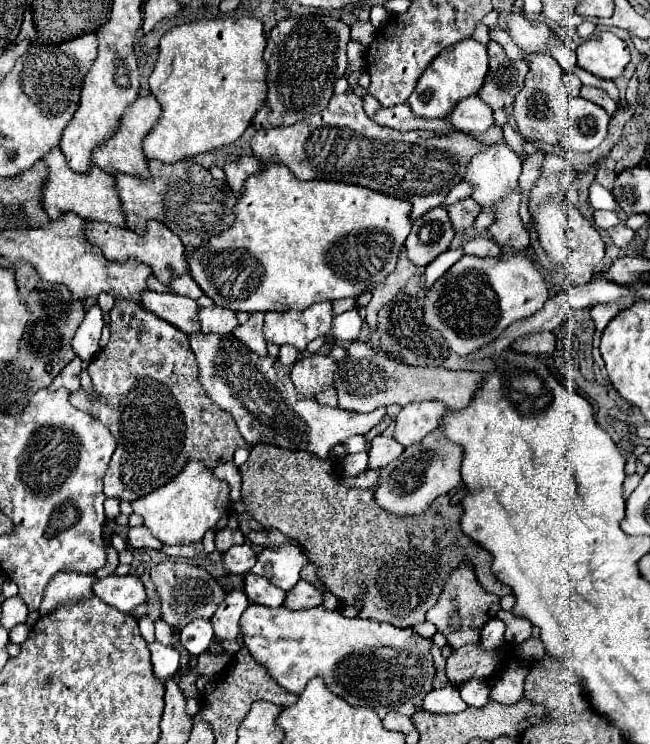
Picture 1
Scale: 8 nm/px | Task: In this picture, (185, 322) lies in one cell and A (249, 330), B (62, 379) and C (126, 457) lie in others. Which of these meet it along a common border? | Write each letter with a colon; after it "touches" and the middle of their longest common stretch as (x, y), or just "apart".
A: apart
B: apart
C: touches (163, 319)

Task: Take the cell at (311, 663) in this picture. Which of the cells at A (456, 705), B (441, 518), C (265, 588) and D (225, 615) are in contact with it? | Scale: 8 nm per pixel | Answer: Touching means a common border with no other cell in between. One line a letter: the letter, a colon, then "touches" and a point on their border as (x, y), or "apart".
A: touches (423, 697)
B: touches (384, 621)
C: touches (265, 605)
D: touches (241, 616)

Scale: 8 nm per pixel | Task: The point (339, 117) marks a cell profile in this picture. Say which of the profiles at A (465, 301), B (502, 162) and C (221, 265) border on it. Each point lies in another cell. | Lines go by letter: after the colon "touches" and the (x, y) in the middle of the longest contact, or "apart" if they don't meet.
A: apart
B: touches (470, 161)
C: touches (344, 182)

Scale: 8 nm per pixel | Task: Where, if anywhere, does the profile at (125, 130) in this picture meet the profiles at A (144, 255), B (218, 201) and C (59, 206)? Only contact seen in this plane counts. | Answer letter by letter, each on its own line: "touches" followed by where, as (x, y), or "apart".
A: apart
B: touches (136, 175)
C: touches (102, 169)

